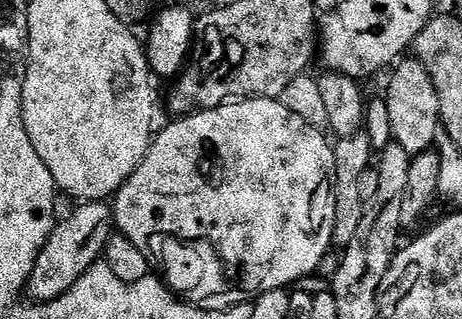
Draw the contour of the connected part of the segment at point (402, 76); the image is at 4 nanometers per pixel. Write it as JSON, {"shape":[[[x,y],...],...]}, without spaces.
{"shape":[[[404,59],[391,70],[392,82],[388,85],[386,100],[390,111],[392,141],[402,147],[411,158],[431,150],[436,136],[441,136],[440,104],[430,75],[415,59]]]}

